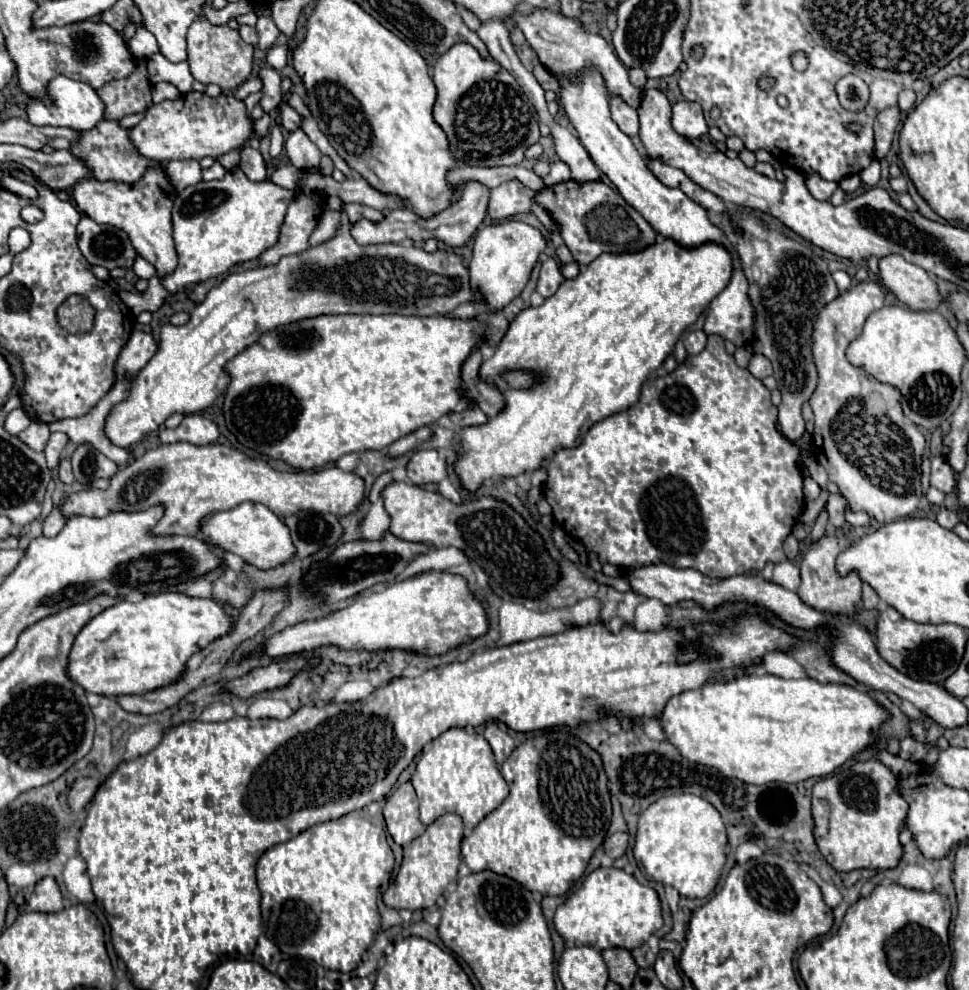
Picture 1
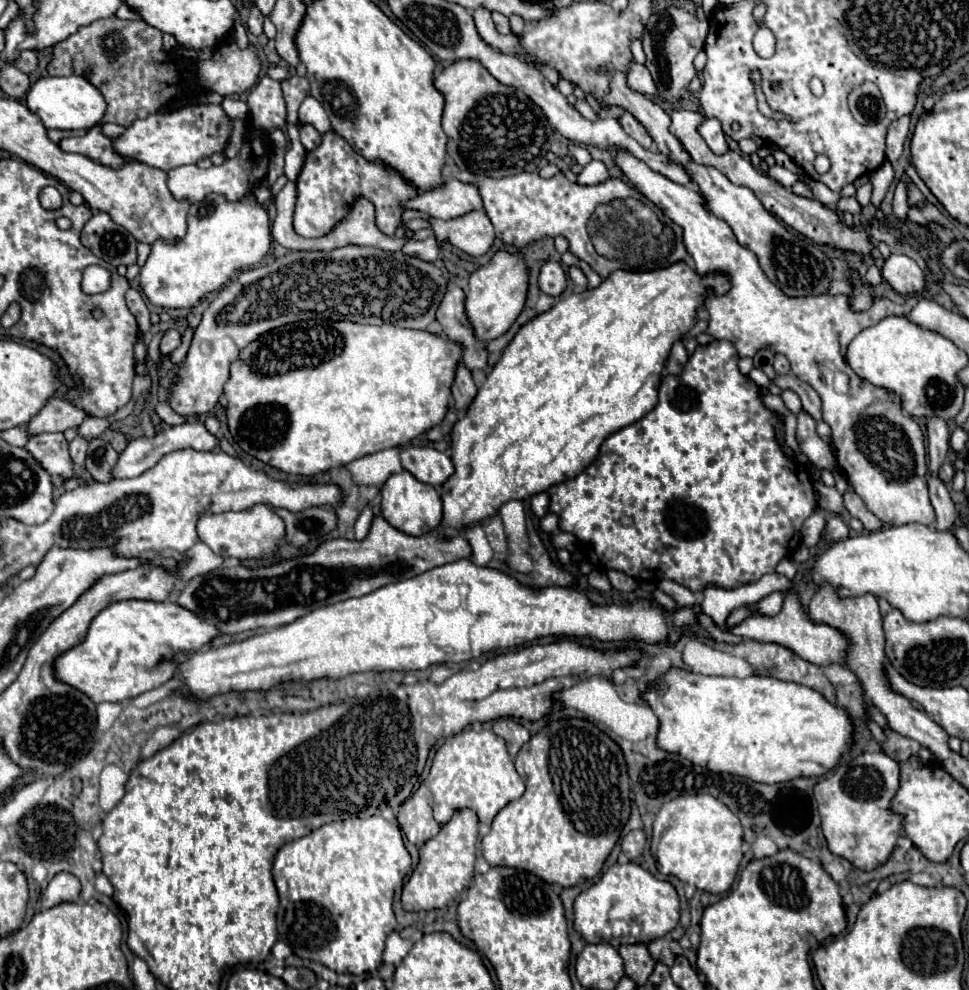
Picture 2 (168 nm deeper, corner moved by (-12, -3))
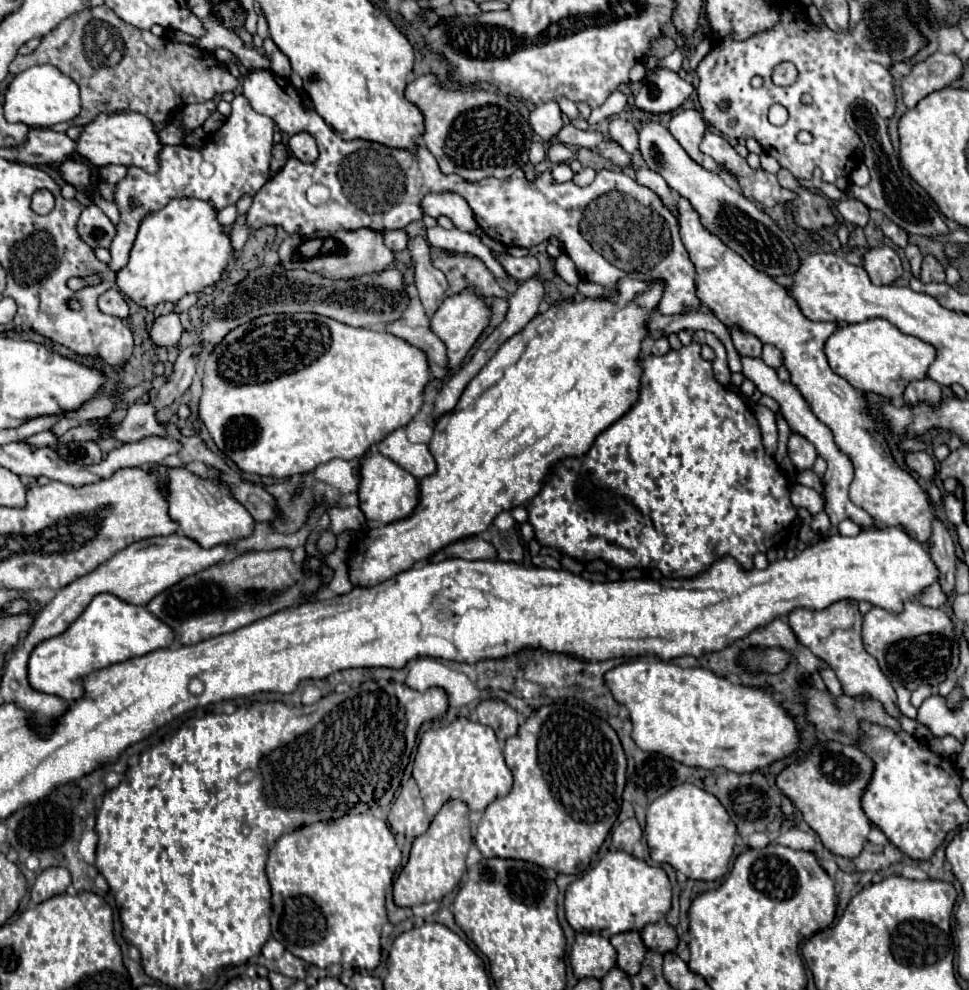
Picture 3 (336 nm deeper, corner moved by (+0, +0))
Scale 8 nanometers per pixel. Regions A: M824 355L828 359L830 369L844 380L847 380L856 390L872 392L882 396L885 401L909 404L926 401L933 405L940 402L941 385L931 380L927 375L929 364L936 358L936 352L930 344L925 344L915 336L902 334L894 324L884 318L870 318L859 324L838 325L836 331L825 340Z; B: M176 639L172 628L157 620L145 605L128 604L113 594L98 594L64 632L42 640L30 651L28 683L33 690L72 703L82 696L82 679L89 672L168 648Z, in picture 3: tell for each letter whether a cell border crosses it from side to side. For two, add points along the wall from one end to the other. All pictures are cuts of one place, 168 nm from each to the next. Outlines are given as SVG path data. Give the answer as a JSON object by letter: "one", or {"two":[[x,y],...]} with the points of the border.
{"A":{"two":[[926,376],[911,379],[905,385],[902,400]]},"B":"one"}

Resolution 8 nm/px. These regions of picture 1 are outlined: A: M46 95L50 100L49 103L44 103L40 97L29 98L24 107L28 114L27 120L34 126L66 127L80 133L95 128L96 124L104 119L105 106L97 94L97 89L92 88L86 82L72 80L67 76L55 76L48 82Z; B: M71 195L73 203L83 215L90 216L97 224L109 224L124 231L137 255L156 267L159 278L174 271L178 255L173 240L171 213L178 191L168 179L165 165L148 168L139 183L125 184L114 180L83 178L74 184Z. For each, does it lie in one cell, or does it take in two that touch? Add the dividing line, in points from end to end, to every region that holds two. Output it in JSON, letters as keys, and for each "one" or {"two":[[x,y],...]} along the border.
{"A":"one","B":"one"}

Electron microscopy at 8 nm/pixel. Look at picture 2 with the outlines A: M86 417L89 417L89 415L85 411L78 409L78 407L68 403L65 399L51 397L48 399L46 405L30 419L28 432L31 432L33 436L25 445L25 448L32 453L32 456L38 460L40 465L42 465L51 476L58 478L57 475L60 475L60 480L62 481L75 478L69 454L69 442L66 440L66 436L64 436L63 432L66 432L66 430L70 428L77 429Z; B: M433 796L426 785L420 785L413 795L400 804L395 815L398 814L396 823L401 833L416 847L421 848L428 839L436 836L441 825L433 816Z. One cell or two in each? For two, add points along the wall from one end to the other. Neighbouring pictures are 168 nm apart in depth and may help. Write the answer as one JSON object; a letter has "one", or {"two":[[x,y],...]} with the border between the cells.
{"A":{"two":[[62,432],[39,432],[33,436]]},"B":"one"}

